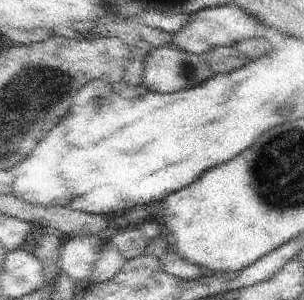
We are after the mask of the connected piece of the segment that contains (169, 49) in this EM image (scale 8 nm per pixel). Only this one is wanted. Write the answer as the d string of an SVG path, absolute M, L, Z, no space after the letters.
M168 43L148 54L142 82L148 91L173 93L197 87L212 75L212 69L203 55L184 52L173 43Z

